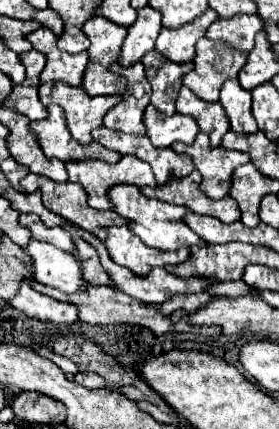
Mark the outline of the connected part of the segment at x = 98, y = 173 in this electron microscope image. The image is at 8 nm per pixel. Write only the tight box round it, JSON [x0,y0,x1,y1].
[67,156,157,210]

